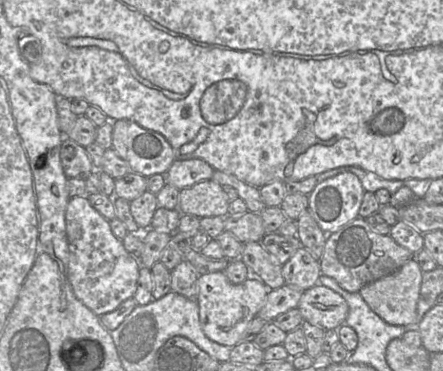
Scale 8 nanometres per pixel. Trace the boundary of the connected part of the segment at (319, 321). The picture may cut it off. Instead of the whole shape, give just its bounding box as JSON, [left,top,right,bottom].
[297,284,349,330]

